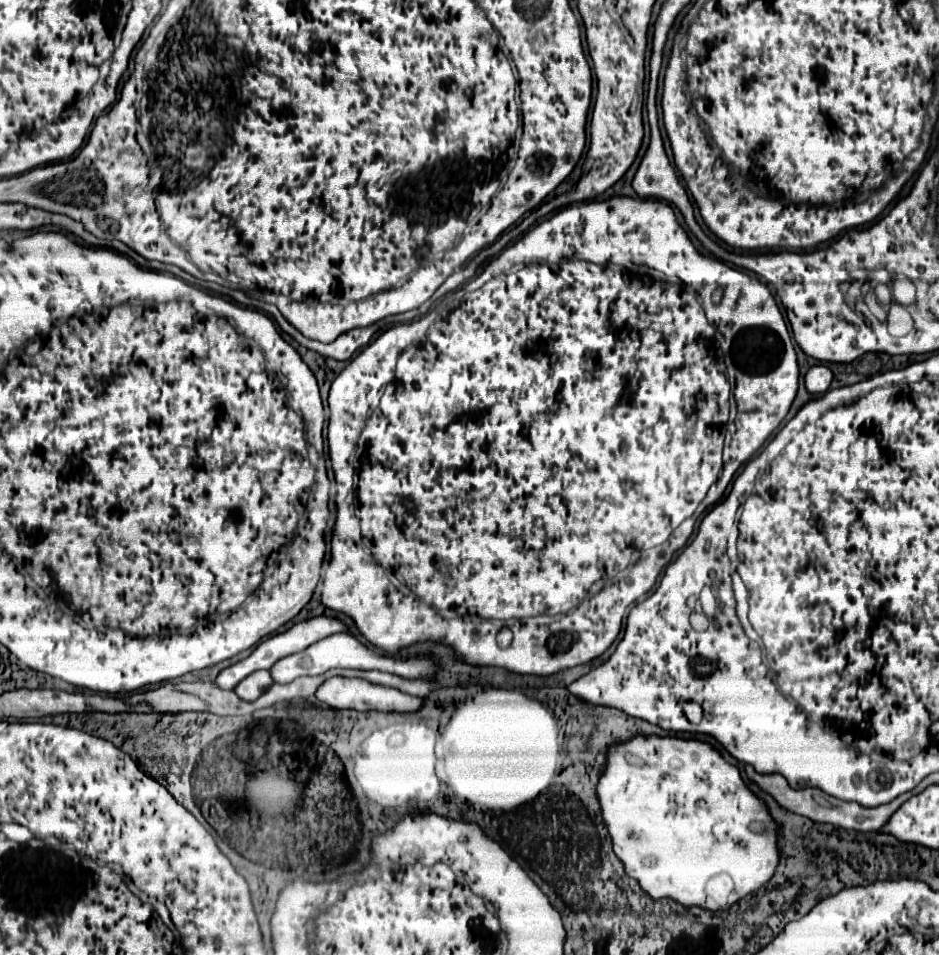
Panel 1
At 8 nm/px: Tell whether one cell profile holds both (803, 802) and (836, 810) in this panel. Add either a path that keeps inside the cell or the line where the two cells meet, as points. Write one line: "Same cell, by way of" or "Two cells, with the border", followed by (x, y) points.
Same cell, by way of (819, 810)

